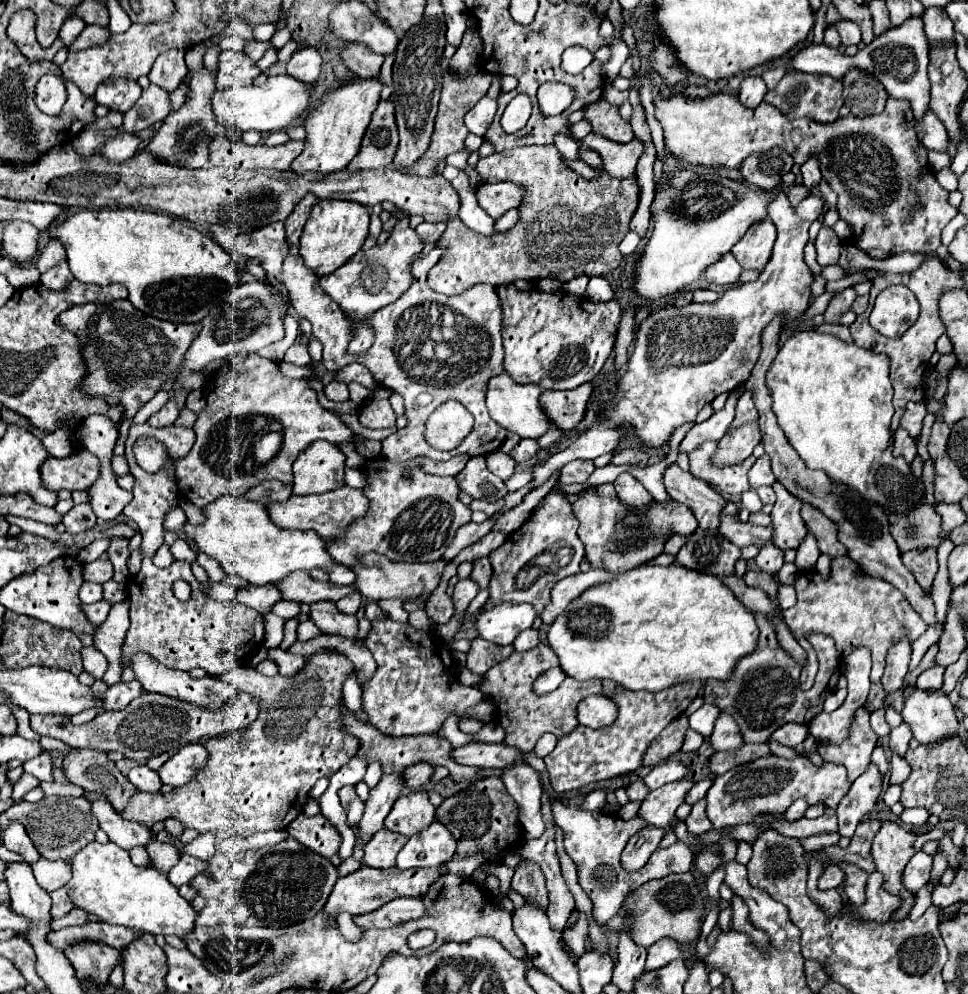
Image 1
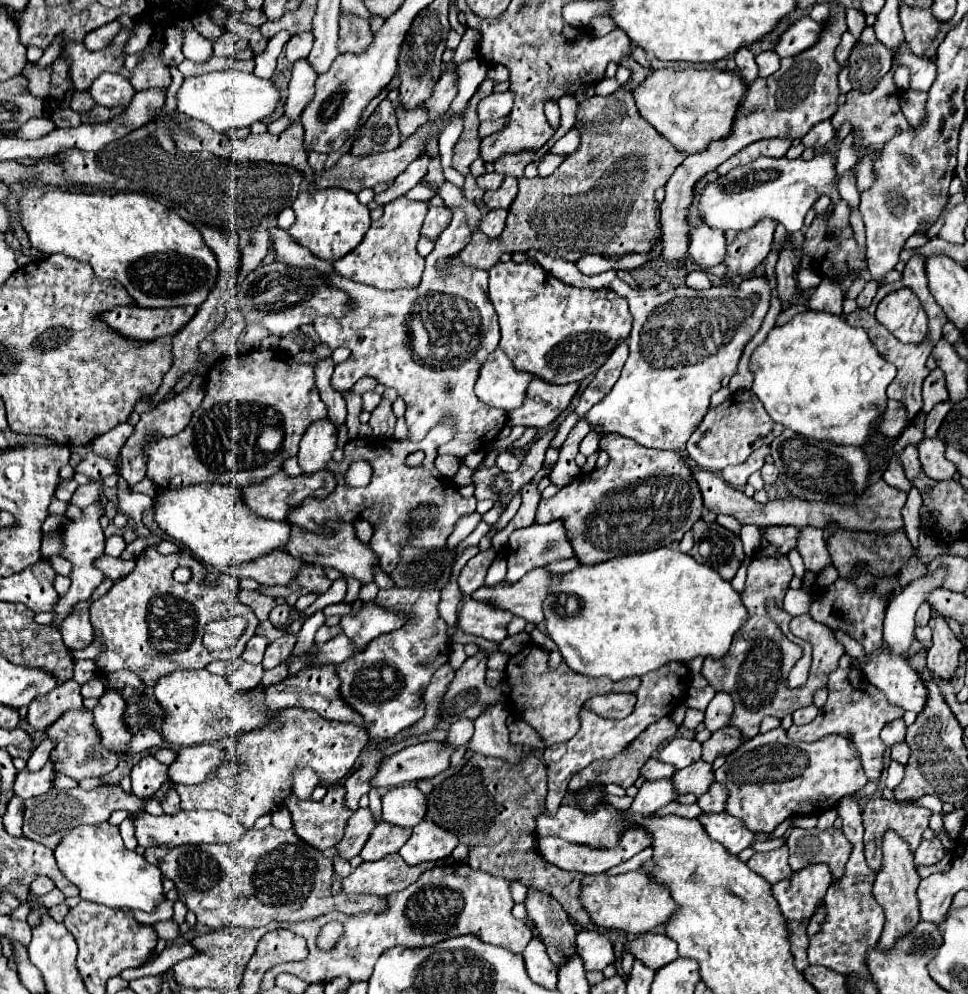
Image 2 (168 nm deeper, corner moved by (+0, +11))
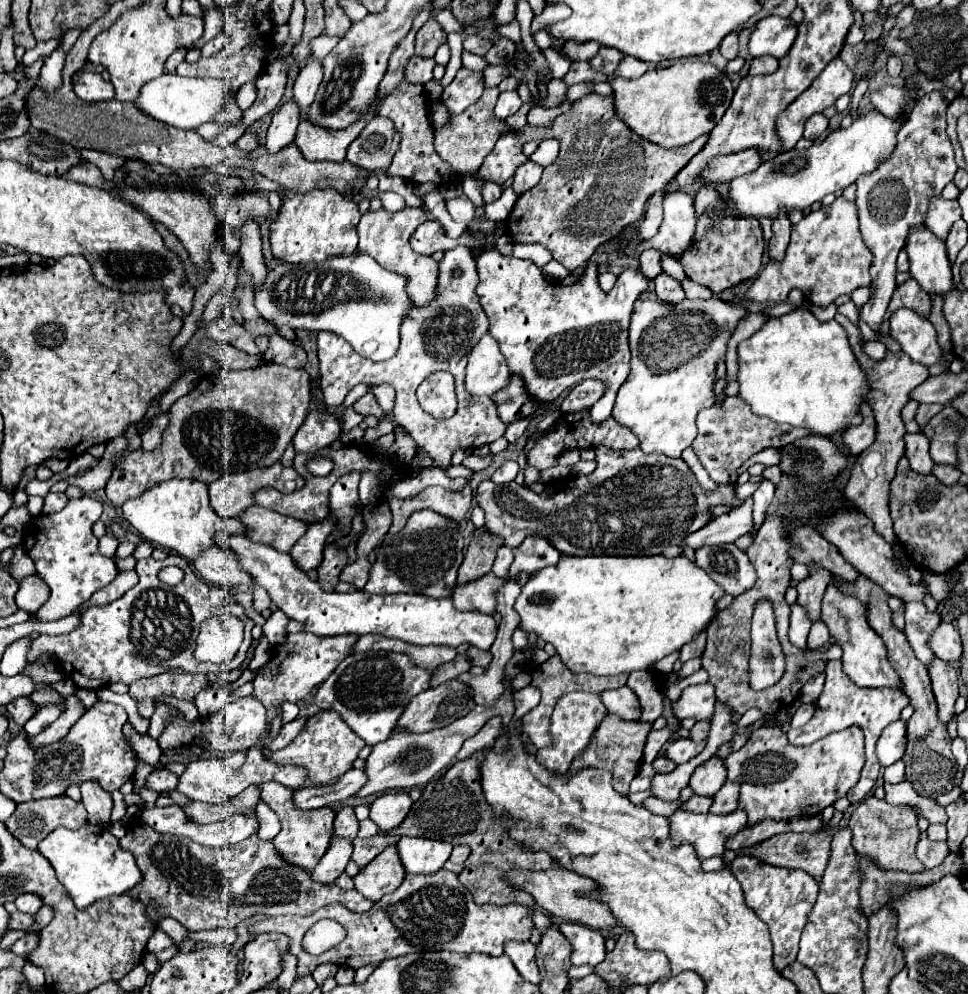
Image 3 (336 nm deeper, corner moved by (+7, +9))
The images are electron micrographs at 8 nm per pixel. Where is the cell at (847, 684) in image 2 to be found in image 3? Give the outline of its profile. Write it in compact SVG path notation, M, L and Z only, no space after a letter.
M830 661L826 665L826 685L824 691L820 695L820 699L816 701L816 711L814 717L800 729L790 729L788 741L792 745L810 745L834 731L842 731L850 725L858 725L864 731L866 737L866 765L862 769L860 781L848 791L848 799L850 803L860 803L876 785L878 773L880 773L880 763L878 757L874 753L874 745L880 737L880 733L884 731L884 727L888 727L890 723L900 719L900 711L908 705L908 697L902 689L864 689L864 687L856 687L842 671L842 663L840 661Z

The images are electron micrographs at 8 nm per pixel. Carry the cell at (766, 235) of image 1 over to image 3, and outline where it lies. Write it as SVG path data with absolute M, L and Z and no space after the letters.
M704 185L696 193L696 211L698 211L698 229L696 229L696 247L688 251L688 255L680 255L678 261L684 265L686 275L712 289L712 293L720 293L744 279L750 279L758 273L762 265L764 255L764 239L762 239L762 227L758 219L724 219L712 223L712 197L720 197L712 185Z

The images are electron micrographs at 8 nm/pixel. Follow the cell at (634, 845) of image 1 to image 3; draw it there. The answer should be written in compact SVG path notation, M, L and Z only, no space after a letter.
M690 797L686 803L682 803L678 809L692 811L692 813L708 813L708 807L712 805L712 797Z

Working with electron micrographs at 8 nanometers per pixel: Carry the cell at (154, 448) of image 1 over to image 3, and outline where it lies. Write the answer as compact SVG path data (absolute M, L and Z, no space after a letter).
M262 363L260 367L244 371L220 371L218 375L202 377L198 387L180 397L170 411L170 425L164 431L160 449L156 447L150 453L140 453L140 449L136 449L126 455L122 469L112 473L104 491L114 507L122 507L124 501L142 495L162 481L198 479L212 483L212 479L220 479L220 475L250 471L276 463L310 411L310 375L306 369L292 369L278 363Z

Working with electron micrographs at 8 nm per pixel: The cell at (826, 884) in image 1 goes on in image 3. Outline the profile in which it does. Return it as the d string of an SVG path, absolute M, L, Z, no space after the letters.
M738 855L732 861L730 871L740 881L748 907L752 907L758 913L758 917L768 925L774 943L774 967L782 971L784 967L796 961L798 941L804 931L804 923L808 923L808 911L812 911L816 903L818 883L806 871L764 865L756 861L756 857L752 855Z

